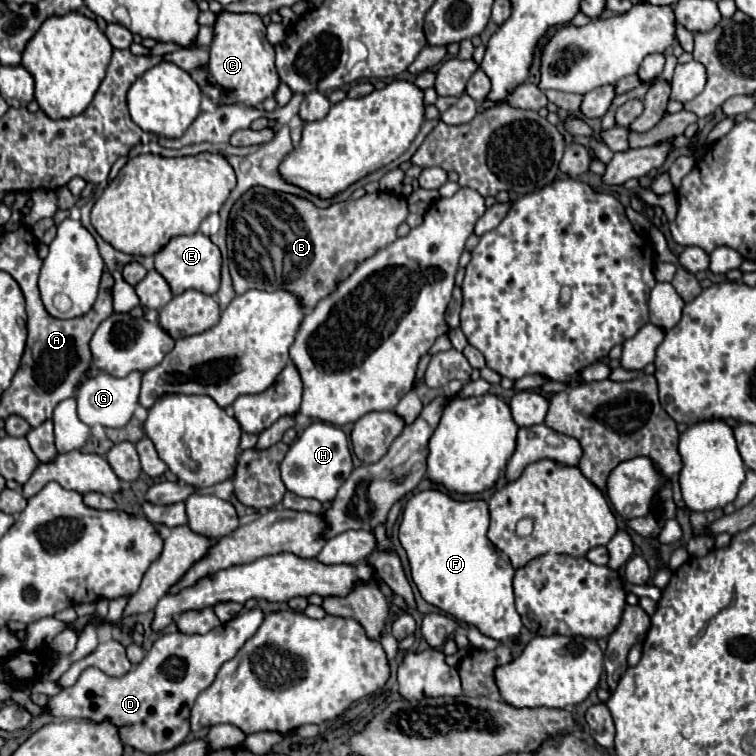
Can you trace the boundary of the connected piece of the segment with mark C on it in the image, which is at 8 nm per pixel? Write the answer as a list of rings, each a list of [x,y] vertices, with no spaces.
[[[218,14],[214,24],[214,42],[210,46],[210,64],[206,80],[224,90],[224,94],[248,108],[260,108],[260,104],[274,96],[280,84],[274,66],[274,48],[266,40],[266,26],[256,14]]]

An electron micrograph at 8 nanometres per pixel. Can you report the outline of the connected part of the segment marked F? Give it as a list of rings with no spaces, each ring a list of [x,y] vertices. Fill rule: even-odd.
[[[424,490],[406,502],[398,538],[408,554],[412,580],[428,604],[458,622],[476,626],[500,644],[518,642],[522,620],[514,608],[514,568],[488,540],[488,524],[490,516],[484,500],[456,502],[440,490]],[[500,560],[504,566],[498,564]]]

